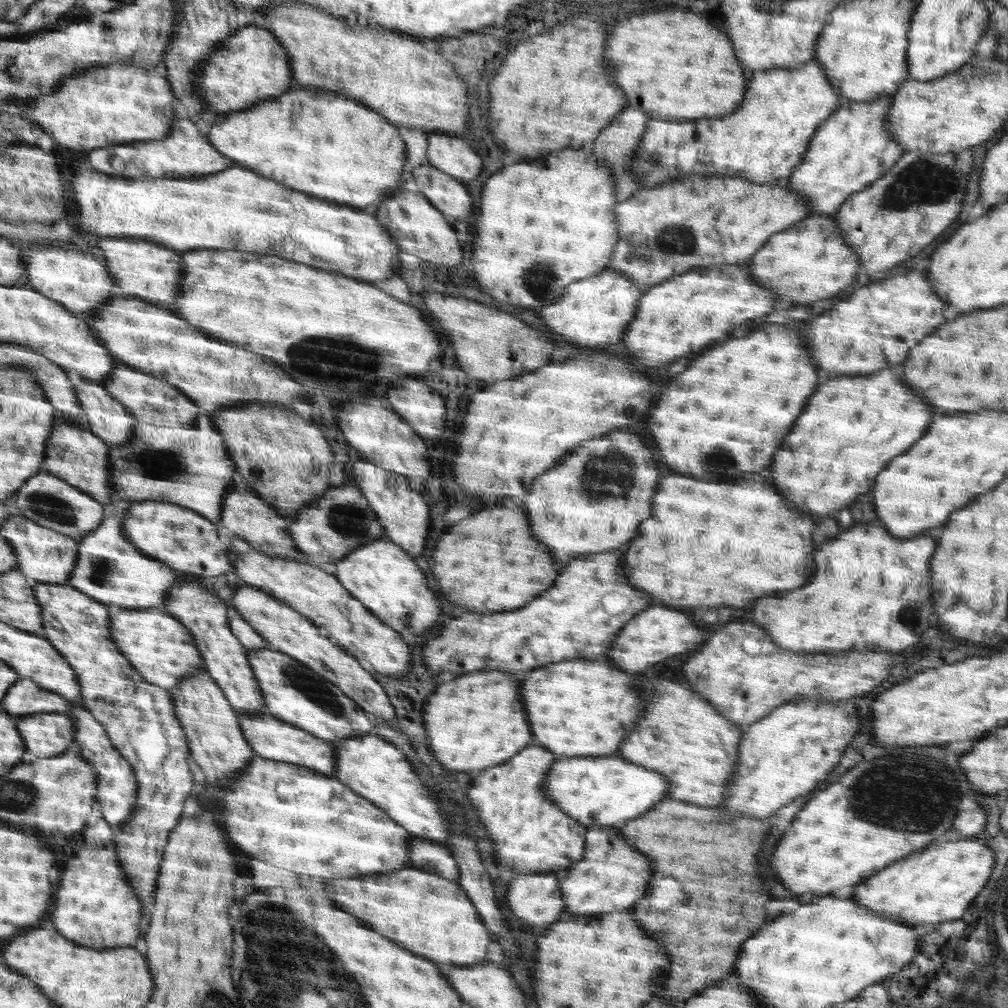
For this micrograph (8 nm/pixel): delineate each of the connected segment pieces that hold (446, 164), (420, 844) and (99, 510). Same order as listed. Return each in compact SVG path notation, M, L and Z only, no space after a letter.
M426 133L426 158L433 168L466 181L482 170L482 157L463 136Z
M414 836L413 845L413 868L429 871L431 874L442 874L442 878L450 878L450 881L458 881L460 869L450 850L443 844Z
M46 471L30 477L16 493L12 494L12 497L16 499L17 510L15 511L17 514L72 538L88 536L104 522L102 503L98 503L92 496L67 483L65 479L58 478L57 475Z

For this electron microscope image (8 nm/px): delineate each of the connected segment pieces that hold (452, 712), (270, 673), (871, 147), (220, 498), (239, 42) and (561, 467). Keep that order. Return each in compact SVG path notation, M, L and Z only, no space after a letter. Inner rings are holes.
M475 670L452 680L443 679L423 708L424 730L432 756L450 772L468 768L501 765L516 757L524 746L532 744L524 706L520 702L520 680L525 673L514 675L504 670Z
M272 649L249 651L248 657L261 690L264 691L266 710L273 717L330 742L374 734L376 722L365 710L335 683L313 671L305 663Z
M885 94L868 102L849 102L841 105L818 128L806 158L788 176L790 189L809 199L808 216L834 215L851 194L880 179L903 156L903 148L885 130L887 110L892 101L892 95Z
M207 411L200 413L196 425L185 428L155 426L137 421L134 441L115 447L107 445L110 450L110 461L112 461L113 487L117 492L118 500L138 503L143 501L176 503L178 506L196 510L208 519L220 522L226 497L229 496L236 482L240 483L237 465L230 455L224 435L219 432L217 424L214 424L211 414Z
M247 22L241 23L236 34L216 53L209 54L196 79L202 90L200 95L204 95L209 110L217 114L242 112L262 101L280 97L296 86L288 50L271 31Z
M618 430L582 442L574 454L565 455L560 464L534 480L523 502L536 539L549 547L549 554L556 558L558 569L563 570L573 560L621 549L636 537L642 522L652 516L652 502L659 489L660 476L662 472L656 466L656 458L646 440L638 432Z

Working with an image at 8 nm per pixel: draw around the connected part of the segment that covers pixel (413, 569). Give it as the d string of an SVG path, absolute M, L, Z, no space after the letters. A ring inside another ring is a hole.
M386 538L359 546L335 564L335 577L341 585L354 598L365 603L386 626L399 631L409 643L432 628L440 616L440 598L432 592L424 572L412 562L402 547Z

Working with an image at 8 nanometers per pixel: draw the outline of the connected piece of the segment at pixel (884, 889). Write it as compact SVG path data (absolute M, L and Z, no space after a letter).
M941 839L937 846L912 853L860 883L851 900L874 913L897 918L911 926L939 925L958 920L966 912L989 881L994 864L996 857L990 847L986 847L984 839Z

